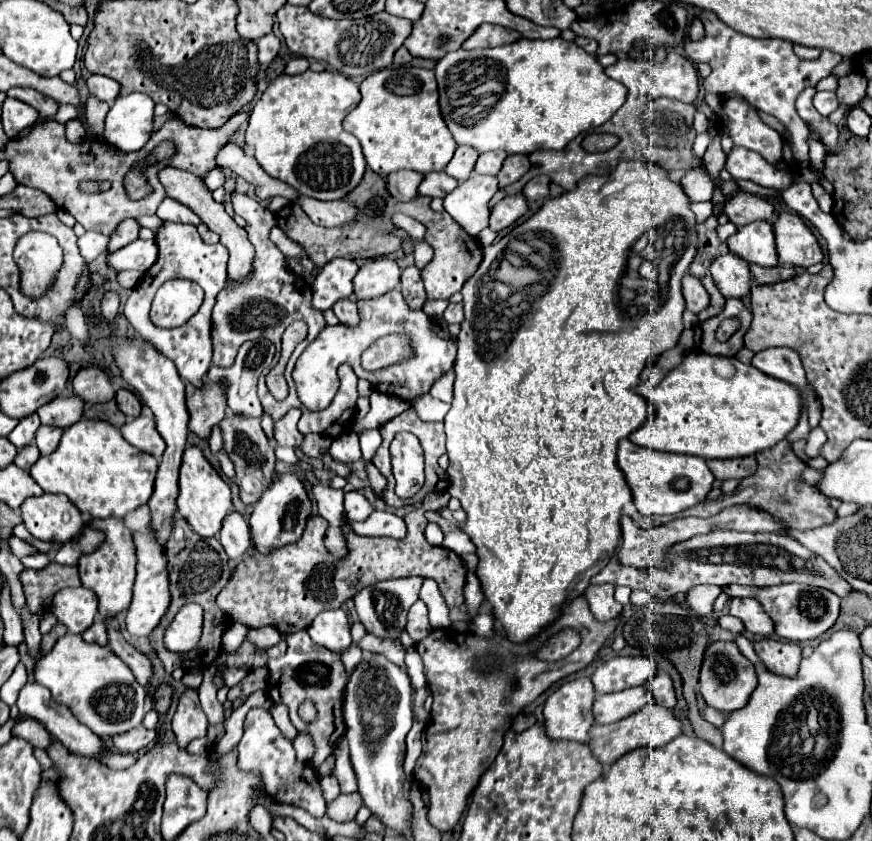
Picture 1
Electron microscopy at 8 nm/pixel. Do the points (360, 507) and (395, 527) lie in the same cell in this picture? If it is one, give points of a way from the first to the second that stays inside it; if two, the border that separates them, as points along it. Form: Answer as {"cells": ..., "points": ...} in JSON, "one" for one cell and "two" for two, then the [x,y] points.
{"cells":"two","points":[[352,523],[360,523],[362,521],[365,521],[376,510]]}

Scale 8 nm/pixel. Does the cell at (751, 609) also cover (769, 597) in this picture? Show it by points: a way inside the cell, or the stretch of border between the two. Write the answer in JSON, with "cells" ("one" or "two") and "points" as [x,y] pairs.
{"cells":"two","points":[[730,599],[756,598],[761,603],[761,606],[763,606],[763,608],[765,609],[765,612],[769,615],[769,618],[773,620],[775,636]]}

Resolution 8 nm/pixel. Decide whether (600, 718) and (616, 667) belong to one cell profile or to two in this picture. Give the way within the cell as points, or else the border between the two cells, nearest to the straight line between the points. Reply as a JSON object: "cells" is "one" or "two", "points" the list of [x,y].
{"cells":"two","points":[[596,695],[610,694],[613,692],[628,690],[629,688],[634,688],[637,686],[648,685]]}

